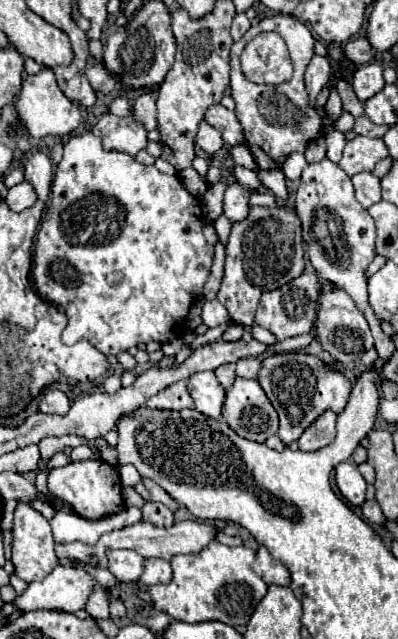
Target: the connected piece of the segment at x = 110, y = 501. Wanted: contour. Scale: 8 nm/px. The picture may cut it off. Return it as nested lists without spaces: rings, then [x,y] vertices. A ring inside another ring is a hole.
[[[101,459],[77,461],[61,469],[49,471],[47,487],[51,495],[69,503],[73,511],[83,519],[101,519],[101,517],[119,513],[125,507],[125,503],[121,501],[121,479],[119,479],[117,469]]]

